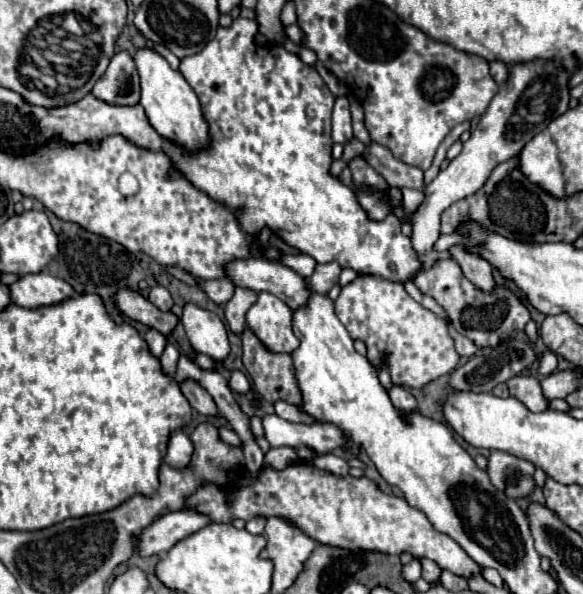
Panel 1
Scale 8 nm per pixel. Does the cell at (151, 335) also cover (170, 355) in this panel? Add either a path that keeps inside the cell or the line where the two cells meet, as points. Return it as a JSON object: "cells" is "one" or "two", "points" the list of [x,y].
{"cells":"two","points":[[160,357],[163,354],[163,351],[165,350],[165,345],[170,340]]}

